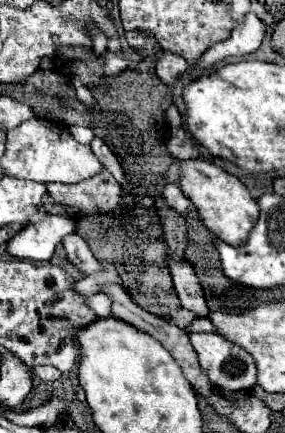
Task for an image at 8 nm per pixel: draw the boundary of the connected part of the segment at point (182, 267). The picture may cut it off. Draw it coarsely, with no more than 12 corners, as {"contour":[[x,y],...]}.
{"contour":[[166,254],[182,308],[208,316],[204,290],[188,262]]}

